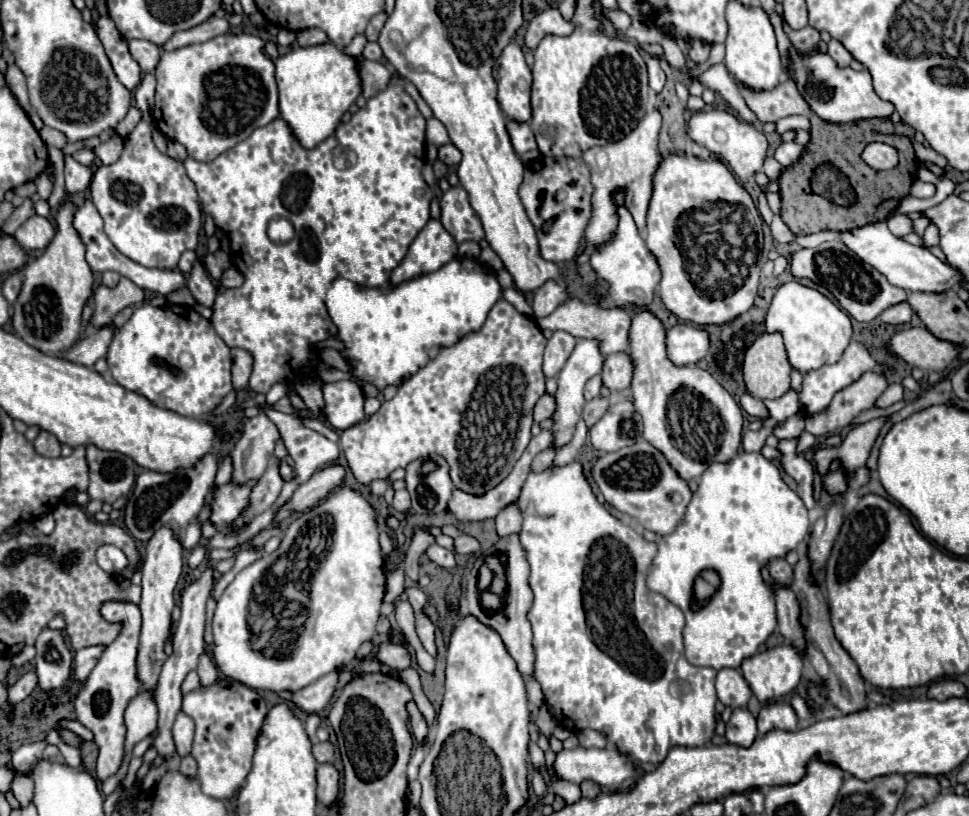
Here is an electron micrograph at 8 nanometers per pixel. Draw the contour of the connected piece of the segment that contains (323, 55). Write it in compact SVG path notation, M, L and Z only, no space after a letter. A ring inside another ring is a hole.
M332 42L310 48L292 48L274 60L276 82L280 90L280 116L290 124L294 136L304 148L314 148L326 140L338 126L342 114L362 94L360 60L346 54Z

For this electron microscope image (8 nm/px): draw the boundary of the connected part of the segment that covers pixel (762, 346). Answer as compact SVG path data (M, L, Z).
M780 332L762 334L746 350L744 382L752 396L780 398L790 388L790 362Z

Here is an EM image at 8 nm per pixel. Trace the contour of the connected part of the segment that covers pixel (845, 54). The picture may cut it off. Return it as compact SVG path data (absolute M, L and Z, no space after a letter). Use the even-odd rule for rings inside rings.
M830 40L828 42L828 54L840 64L840 66L848 66L852 60L852 54L844 48L844 44L840 40Z

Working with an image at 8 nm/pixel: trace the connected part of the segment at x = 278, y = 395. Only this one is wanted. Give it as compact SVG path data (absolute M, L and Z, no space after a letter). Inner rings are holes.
M278 382L274 384L269 392L266 394L266 403L273 405L286 394L288 389L289 384L286 382Z

